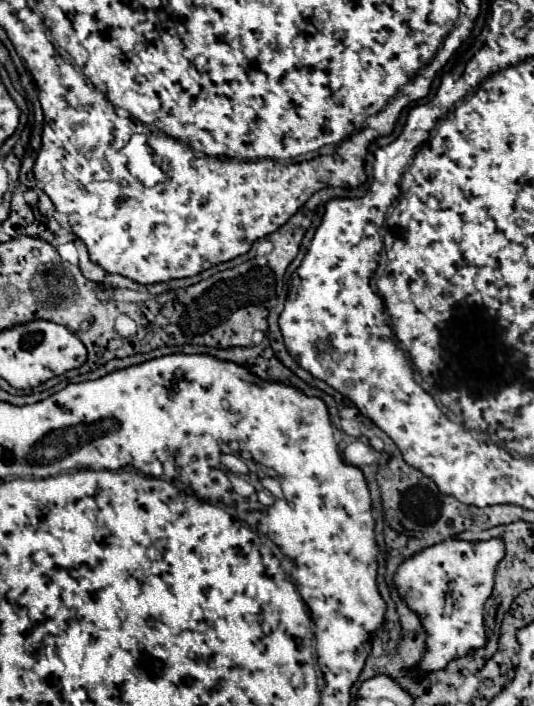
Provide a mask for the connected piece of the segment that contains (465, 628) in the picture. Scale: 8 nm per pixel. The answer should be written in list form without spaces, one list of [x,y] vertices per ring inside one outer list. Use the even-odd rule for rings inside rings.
[[[501,538],[483,542],[445,540],[437,546],[429,546],[421,554],[405,560],[397,574],[395,584],[405,594],[405,602],[421,618],[429,642],[421,666],[425,670],[441,670],[445,662],[467,654],[471,648],[485,646],[483,606],[493,590],[493,574],[499,560],[505,556],[505,544]],[[451,598],[451,608],[449,608]]]

